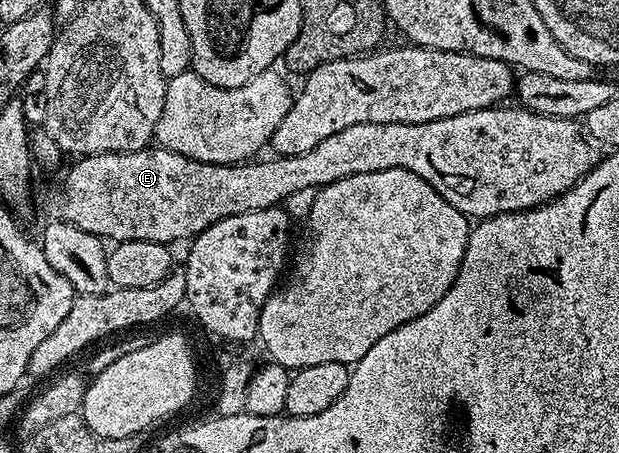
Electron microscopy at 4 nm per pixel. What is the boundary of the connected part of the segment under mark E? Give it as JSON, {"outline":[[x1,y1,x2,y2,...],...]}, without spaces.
{"outline":[[507,106,486,107,428,123,349,125,349,129,341,129,341,133,333,133,333,137,325,137,321,145,313,145,313,149,305,153,260,158,234,165,202,163,158,145,125,153,85,155,72,162,75,164,68,169,63,184,48,197,47,211,56,220,77,225,77,229,85,229,104,241,124,243,144,239,175,245,178,239,194,239,209,229,209,225,225,217,278,207,285,203,285,199,291,199,310,187,328,187,350,175,377,173,381,169,409,169,409,173,417,173,417,177,421,177,421,181,429,181,429,185,433,185,433,189,437,189,437,193,441,193,453,209,475,221,503,213,528,211,555,199,584,179,597,162,597,147,576,120,545,117,536,111,528,111,526,107]]}

